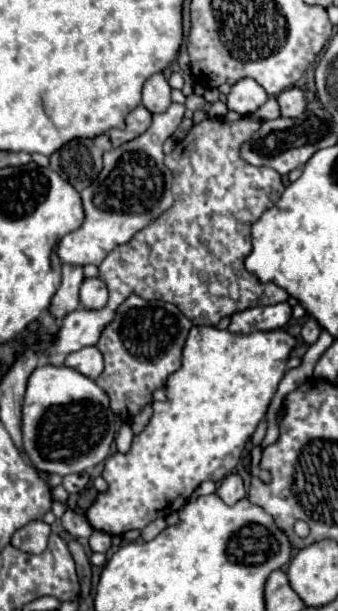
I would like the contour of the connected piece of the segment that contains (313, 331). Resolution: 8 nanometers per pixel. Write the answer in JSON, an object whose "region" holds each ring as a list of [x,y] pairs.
{"region":[[[310,317],[310,319],[302,325],[302,339],[304,339],[308,345],[312,345],[312,343],[316,343],[320,331],[322,331],[322,327],[318,325],[318,321],[316,321],[314,317]]]}

